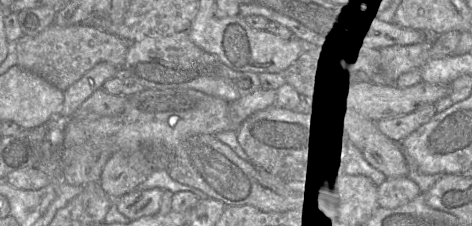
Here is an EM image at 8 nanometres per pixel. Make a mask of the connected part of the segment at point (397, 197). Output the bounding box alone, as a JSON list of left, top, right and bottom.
[378,176,421,209]

